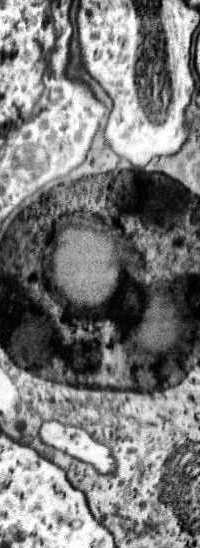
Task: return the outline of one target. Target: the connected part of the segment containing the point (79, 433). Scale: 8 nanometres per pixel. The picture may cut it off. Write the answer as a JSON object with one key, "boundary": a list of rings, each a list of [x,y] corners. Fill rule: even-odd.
{"boundary":[[[45,421],[41,427],[41,439],[45,445],[65,451],[71,457],[93,465],[95,471],[101,475],[111,475],[117,469],[111,449],[95,441],[81,427],[63,425],[59,421]]]}

